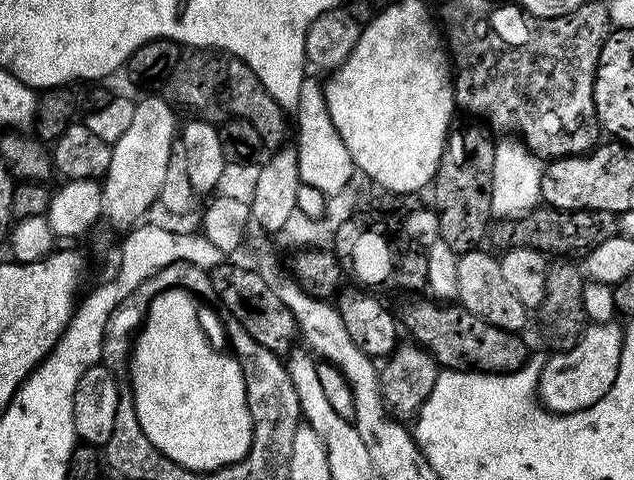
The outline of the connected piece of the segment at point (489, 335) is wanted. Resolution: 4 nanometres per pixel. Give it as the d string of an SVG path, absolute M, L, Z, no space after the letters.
M411 298L403 309L398 309L397 319L405 329L412 341L420 347L425 348L427 352L435 359L440 369L443 370L463 370L471 369L476 372L489 372L492 374L502 374L505 372L515 372L523 367L529 359L527 344L522 339L520 333L501 330L481 318L477 318L473 313L468 312L462 306L456 306L451 302L436 302L434 299L419 300L423 298Z

